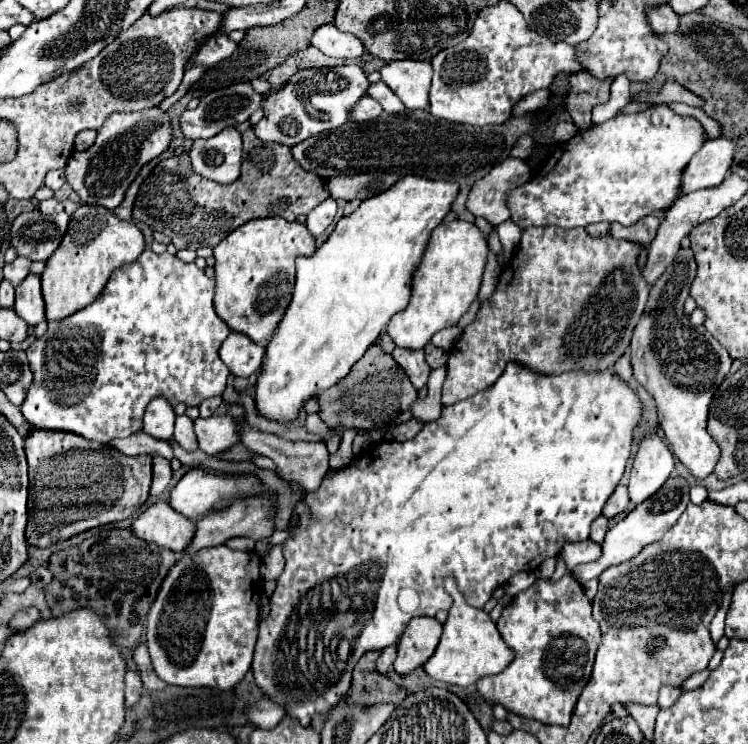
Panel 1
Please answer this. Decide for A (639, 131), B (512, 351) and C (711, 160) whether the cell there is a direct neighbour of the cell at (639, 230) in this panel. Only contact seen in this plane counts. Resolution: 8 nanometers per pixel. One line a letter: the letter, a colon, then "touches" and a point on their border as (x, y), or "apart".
A: touches (635, 222)
B: touches (626, 239)
C: apart

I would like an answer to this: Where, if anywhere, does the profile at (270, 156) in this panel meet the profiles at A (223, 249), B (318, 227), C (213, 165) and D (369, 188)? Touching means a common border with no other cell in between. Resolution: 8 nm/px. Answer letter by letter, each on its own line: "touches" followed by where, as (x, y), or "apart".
A: touches (253, 220)
B: touches (317, 204)
C: touches (211, 179)
D: touches (324, 189)

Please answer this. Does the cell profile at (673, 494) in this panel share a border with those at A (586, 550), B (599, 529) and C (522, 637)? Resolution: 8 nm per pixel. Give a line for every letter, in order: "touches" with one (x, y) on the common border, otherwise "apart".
A: touches (590, 561)
B: touches (604, 537)
C: touches (575, 578)

